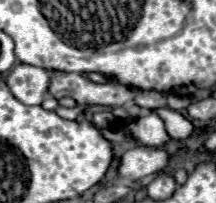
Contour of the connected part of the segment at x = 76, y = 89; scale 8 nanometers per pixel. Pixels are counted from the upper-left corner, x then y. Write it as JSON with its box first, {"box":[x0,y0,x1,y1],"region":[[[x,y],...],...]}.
{"box":[48,72,118,106],"region":[[[48,72],[50,86],[48,94],[56,100],[70,96],[78,104],[102,104],[102,106],[118,106],[118,84],[90,84],[82,74],[76,72]]]}

